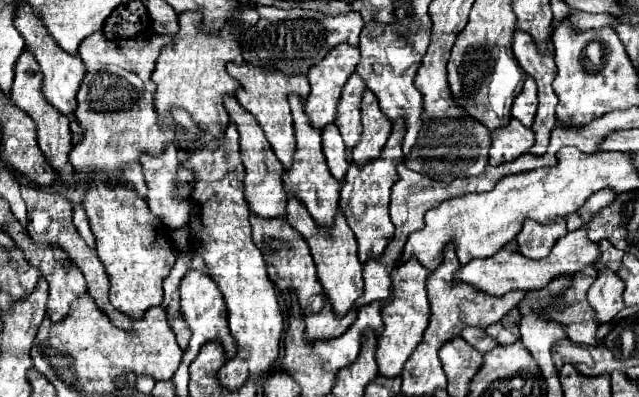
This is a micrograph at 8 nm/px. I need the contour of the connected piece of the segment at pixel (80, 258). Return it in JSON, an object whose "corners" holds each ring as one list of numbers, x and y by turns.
{"corners":[[23,186,21,192,23,192,23,200,27,204,27,232,29,232,29,236,35,242,41,242,41,244,61,246,71,256,71,260,79,266,79,270,83,272,83,276,87,280,87,290,89,290,91,298,97,302,99,310,103,310,117,328,125,328,125,330,131,328,131,318,121,314,119,310,115,310,109,302,109,278,105,274,105,268,103,268,97,252,89,250,89,246,85,244,81,234,73,226,73,206,71,206,71,202,61,194,45,192,45,190,31,188,31,186]]}

